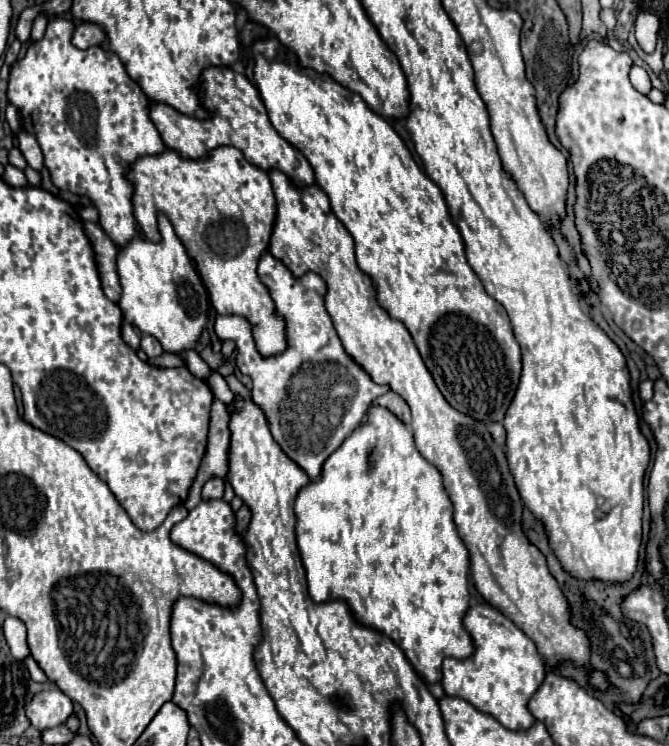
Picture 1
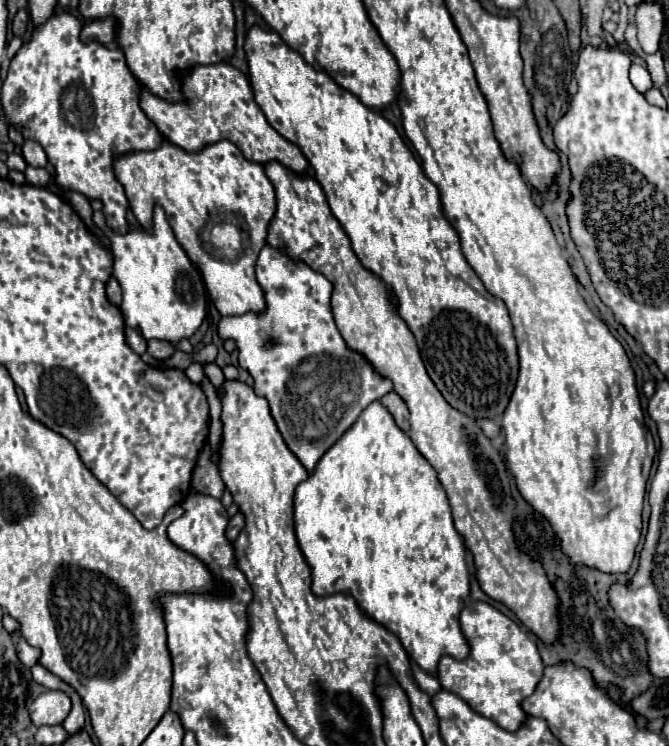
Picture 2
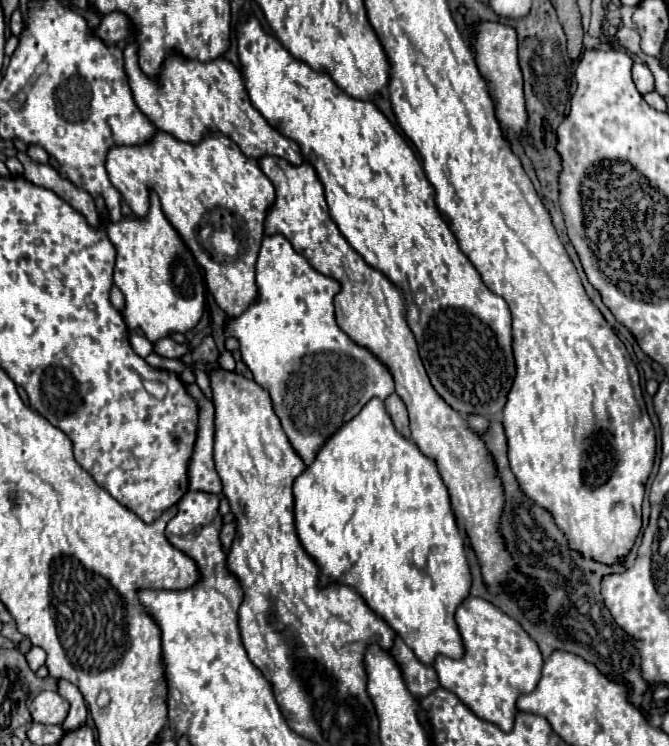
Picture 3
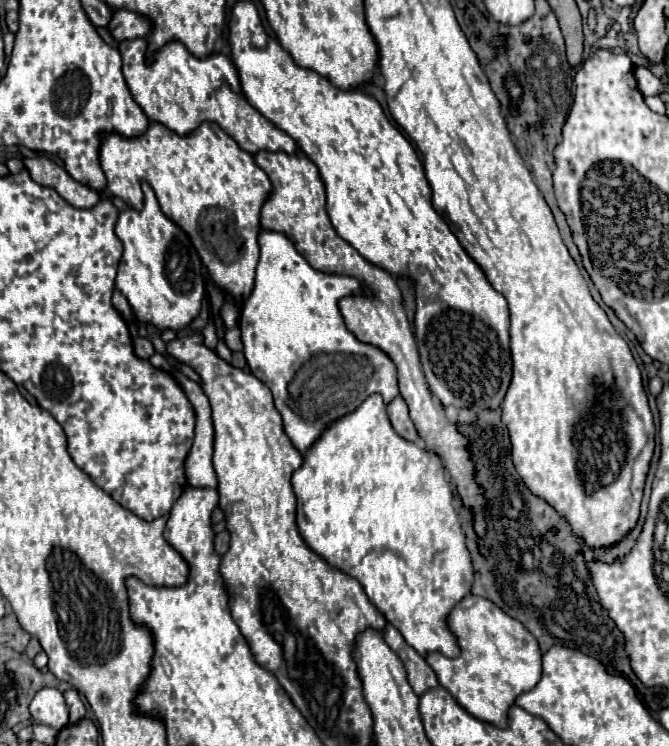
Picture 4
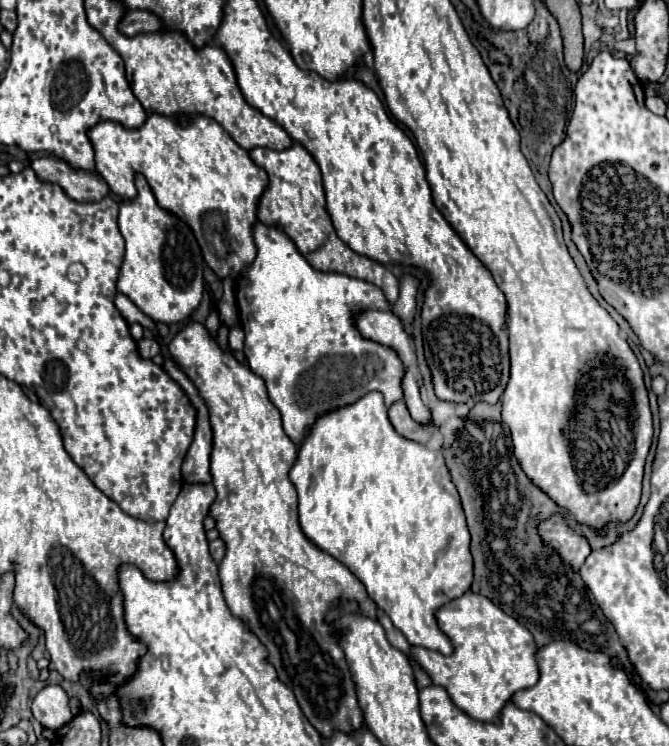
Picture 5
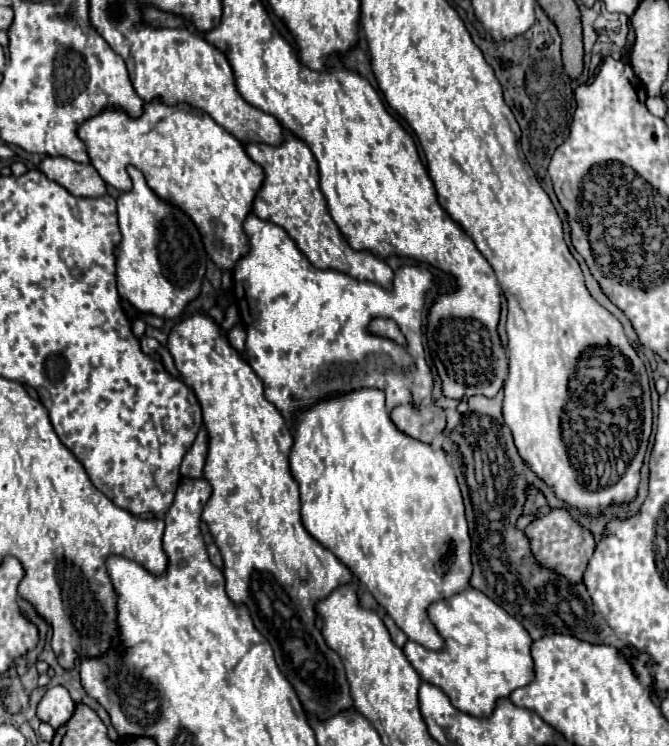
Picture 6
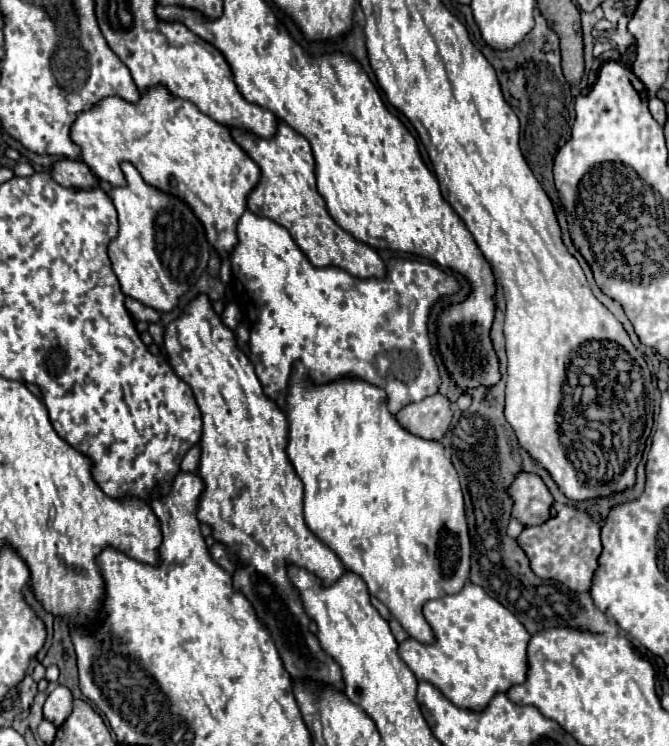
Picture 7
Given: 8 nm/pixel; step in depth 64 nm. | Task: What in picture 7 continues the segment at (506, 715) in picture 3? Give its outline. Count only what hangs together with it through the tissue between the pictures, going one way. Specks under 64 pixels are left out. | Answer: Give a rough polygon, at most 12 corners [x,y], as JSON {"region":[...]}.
{"region":[[476,584],[398,654],[458,708],[526,680],[530,634]]}

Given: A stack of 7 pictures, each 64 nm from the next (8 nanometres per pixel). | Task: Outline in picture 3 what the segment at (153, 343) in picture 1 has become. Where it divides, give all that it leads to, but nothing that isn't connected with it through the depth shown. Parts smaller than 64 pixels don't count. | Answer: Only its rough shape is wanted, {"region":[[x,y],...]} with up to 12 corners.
{"region":[[170,338],[154,344],[154,352],[164,358],[182,358],[190,352],[188,344]]}

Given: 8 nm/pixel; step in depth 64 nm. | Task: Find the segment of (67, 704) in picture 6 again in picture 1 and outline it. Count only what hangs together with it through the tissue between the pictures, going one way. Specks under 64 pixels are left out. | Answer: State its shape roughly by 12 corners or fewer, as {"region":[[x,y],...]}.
{"region":[[58,688],[34,696],[26,716],[34,728],[64,724],[72,700]]}

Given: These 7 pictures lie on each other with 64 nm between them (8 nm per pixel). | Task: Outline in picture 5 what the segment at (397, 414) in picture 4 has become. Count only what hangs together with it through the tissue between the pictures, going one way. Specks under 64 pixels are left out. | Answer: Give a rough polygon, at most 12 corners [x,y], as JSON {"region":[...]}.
{"region":[[404,400],[388,408],[398,434],[426,444],[438,430],[434,422],[412,420]]}

